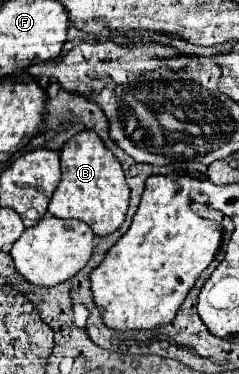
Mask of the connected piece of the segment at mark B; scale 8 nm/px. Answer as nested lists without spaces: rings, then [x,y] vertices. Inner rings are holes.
[[[81,131],[63,145],[61,173],[61,183],[49,201],[49,213],[63,219],[79,219],[101,237],[119,229],[129,207],[129,185],[119,159],[95,131]]]

